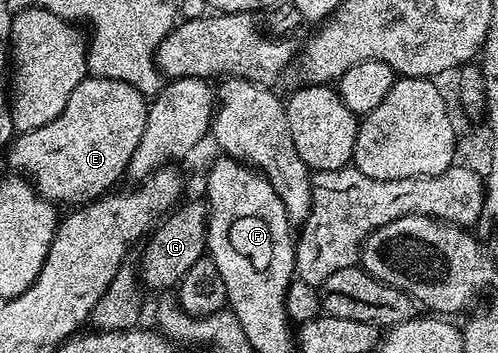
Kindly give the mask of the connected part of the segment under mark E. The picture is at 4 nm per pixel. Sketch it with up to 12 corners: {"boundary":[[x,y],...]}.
{"boundary":[[89,74],[63,114],[19,142],[51,142],[75,172],[54,205],[118,187],[150,101],[128,79]]}

